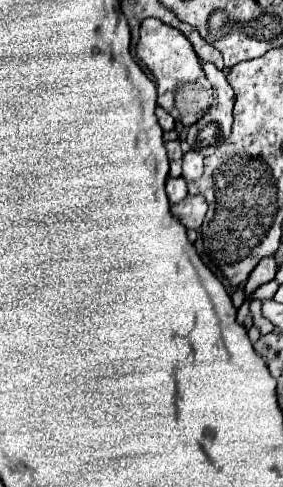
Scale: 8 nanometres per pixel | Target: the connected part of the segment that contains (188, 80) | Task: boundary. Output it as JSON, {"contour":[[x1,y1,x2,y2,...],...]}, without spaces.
{"contour":[[145,19,141,23,141,39,137,43,137,57,149,67,155,75,157,91,159,91,159,105,169,103,169,111,179,113,179,121,185,127,191,127,201,119,201,115,209,109,213,101,213,89,205,71,201,71,201,61,193,49,193,45,181,35,181,31,161,23,157,19]]}

